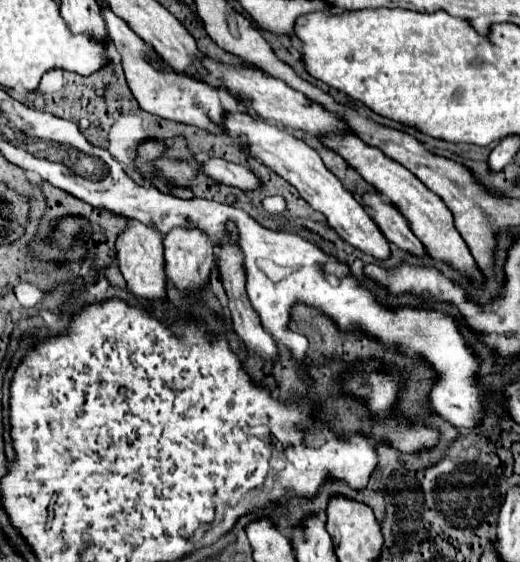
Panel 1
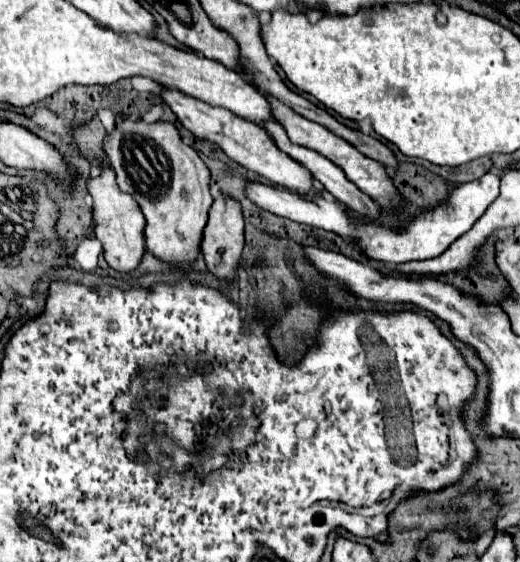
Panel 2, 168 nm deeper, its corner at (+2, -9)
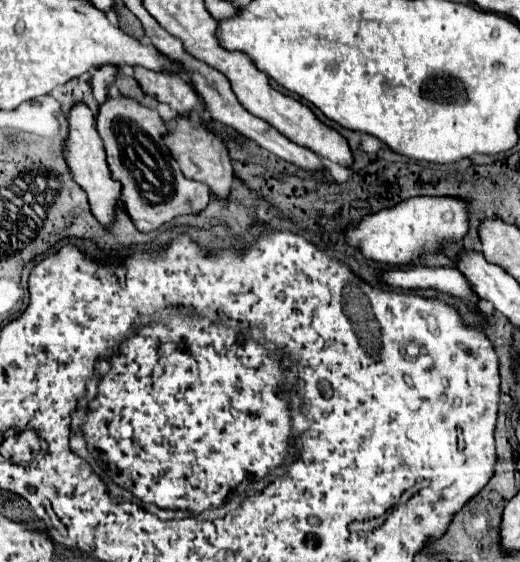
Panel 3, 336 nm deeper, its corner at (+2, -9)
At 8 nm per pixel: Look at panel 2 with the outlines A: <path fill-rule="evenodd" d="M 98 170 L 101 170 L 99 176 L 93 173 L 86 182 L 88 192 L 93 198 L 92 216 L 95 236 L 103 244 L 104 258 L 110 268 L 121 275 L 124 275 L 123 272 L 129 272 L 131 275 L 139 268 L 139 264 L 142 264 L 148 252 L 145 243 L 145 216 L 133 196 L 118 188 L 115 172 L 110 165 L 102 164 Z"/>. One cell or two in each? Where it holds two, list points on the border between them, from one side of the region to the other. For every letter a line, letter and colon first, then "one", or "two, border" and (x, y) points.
A: one

